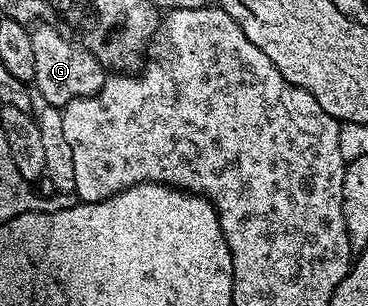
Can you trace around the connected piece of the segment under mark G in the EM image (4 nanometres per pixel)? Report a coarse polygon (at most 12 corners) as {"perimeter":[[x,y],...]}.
{"perimeter":[[37,24],[34,89],[63,107],[103,87],[86,47]]}

